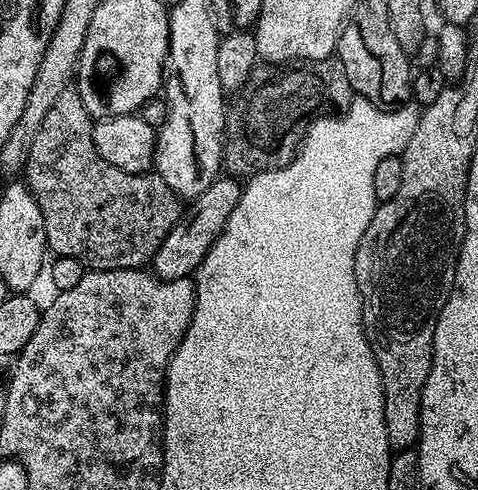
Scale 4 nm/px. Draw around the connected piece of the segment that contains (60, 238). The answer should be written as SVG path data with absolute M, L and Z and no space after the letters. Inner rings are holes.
M75 99L68 100L65 104L57 103L54 108L55 114L49 115L47 118L46 126L43 127L40 133L36 136L33 146L28 154L28 162L26 167L26 183L32 192L32 196L38 202L38 206L42 210L43 230L48 239L48 248L55 253L56 256L75 256L83 258L85 261L93 260L93 265L103 266L104 268L134 268L139 269L141 266L155 257L156 251L160 249L162 241L168 237L168 231L172 229L172 225L178 219L176 213L177 197L168 189L166 182L160 177L159 174L141 174L138 172L124 172L121 168L115 168L112 164L108 163L103 158L97 158L95 155L88 156L88 148L90 152L90 140L87 135L79 136L76 133L76 120L70 113L78 108Z

